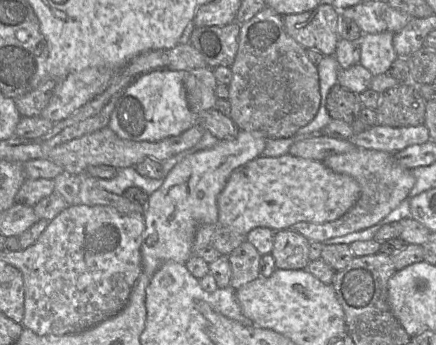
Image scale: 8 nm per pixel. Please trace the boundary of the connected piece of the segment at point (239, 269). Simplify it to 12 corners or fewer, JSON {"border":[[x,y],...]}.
{"border":[[246,240],[228,255],[235,291],[257,279],[261,255]]}

